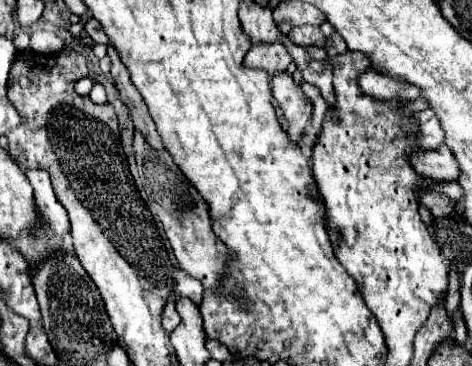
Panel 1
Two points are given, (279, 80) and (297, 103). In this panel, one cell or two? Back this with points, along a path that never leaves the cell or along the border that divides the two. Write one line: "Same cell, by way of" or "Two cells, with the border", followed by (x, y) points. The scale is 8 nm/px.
Same cell, by way of (289, 91)

